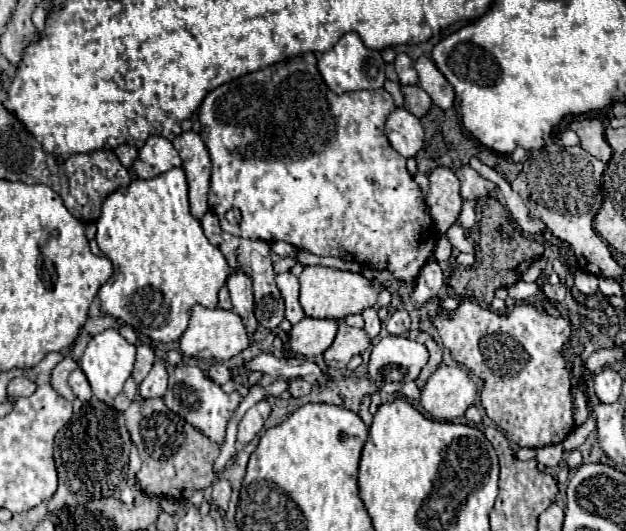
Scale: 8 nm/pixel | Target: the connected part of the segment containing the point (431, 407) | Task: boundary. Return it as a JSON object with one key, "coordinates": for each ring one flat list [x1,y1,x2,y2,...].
{"coordinates":[[440,365,420,393,420,405,438,421,462,417,476,399,476,385,458,365]]}

